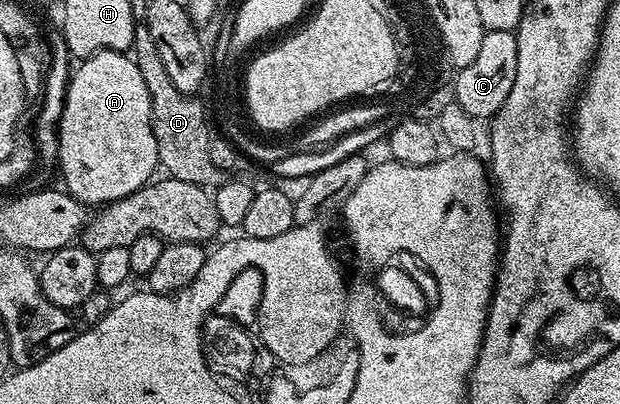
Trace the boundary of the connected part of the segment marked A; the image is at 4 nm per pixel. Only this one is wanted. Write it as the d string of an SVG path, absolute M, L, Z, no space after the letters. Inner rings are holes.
M101 50L99 54L93 54L91 58L83 58L77 63L76 69L71 73L69 86L66 92L66 101L63 104L63 114L59 121L58 138L59 150L57 159L57 169L62 169L62 182L66 193L76 200L86 203L87 207L98 208L107 202L115 202L132 192L139 190L155 177L154 169L159 169L158 149L156 148L156 136L152 132L150 117L152 108L150 107L150 97L148 88L144 85L144 76L140 76L140 68L134 63L133 57L129 53L121 50Z

